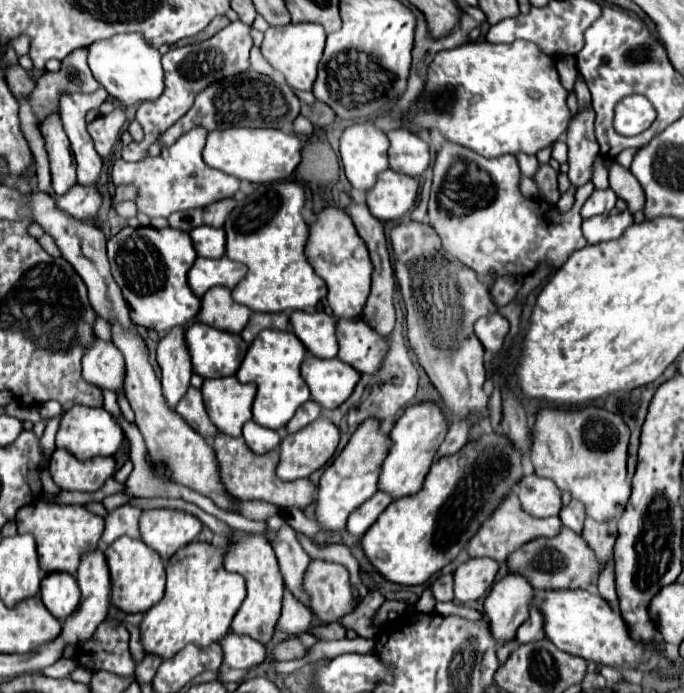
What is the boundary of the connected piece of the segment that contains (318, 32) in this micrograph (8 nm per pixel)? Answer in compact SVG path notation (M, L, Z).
M288 24L288 26L276 26L268 28L264 32L264 42L262 42L262 56L278 70L284 74L286 82L294 90L312 90L312 84L318 74L318 62L322 58L324 50L324 40L326 32L320 24Z

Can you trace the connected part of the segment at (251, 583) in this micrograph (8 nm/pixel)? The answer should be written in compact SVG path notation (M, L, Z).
M250 534L244 538L232 536L232 544L228 544L228 552L224 558L224 568L228 572L238 572L246 580L246 598L230 624L230 632L250 636L262 644L268 644L274 636L274 626L280 618L284 592L284 580L272 546L266 542L264 534Z

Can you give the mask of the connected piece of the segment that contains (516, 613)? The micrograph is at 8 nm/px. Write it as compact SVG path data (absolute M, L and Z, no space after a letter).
M508 572L504 578L500 578L492 586L490 594L484 600L484 616L490 622L490 630L492 630L492 634L496 638L496 642L504 644L504 642L514 640L518 626L530 614L530 598L534 598L534 594L536 594L536 590L526 582L526 578L522 578L522 574L510 574Z

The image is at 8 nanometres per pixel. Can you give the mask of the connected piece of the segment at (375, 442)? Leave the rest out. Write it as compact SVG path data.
M362 422L362 426L358 426L346 448L324 470L318 484L314 506L316 506L316 520L324 530L346 528L350 512L354 512L362 502L366 502L374 492L378 492L378 474L388 450L390 450L390 436L380 430L380 422Z

